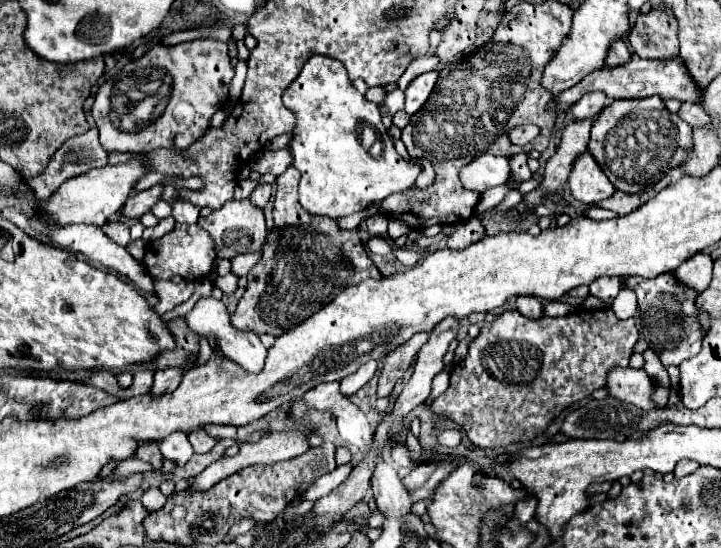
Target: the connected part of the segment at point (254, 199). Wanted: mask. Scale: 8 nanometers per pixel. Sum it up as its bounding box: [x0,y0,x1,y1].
[250,184,272,208]

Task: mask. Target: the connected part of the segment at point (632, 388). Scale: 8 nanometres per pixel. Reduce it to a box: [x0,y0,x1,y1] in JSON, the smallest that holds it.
[608,368,658,412]

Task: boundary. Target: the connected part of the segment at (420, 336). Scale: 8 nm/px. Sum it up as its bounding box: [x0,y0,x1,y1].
[378,332,428,396]

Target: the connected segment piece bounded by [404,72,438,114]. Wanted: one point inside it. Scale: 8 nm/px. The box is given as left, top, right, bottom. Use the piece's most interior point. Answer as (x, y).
(418, 90)

